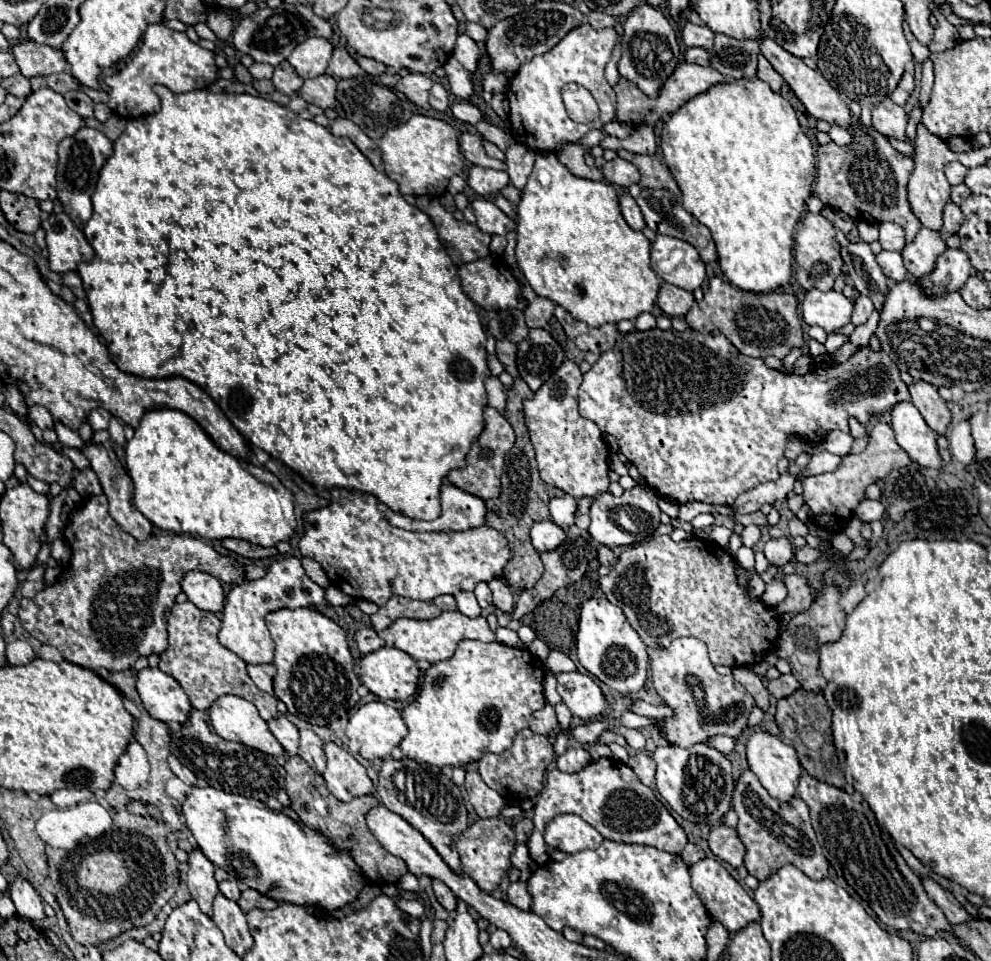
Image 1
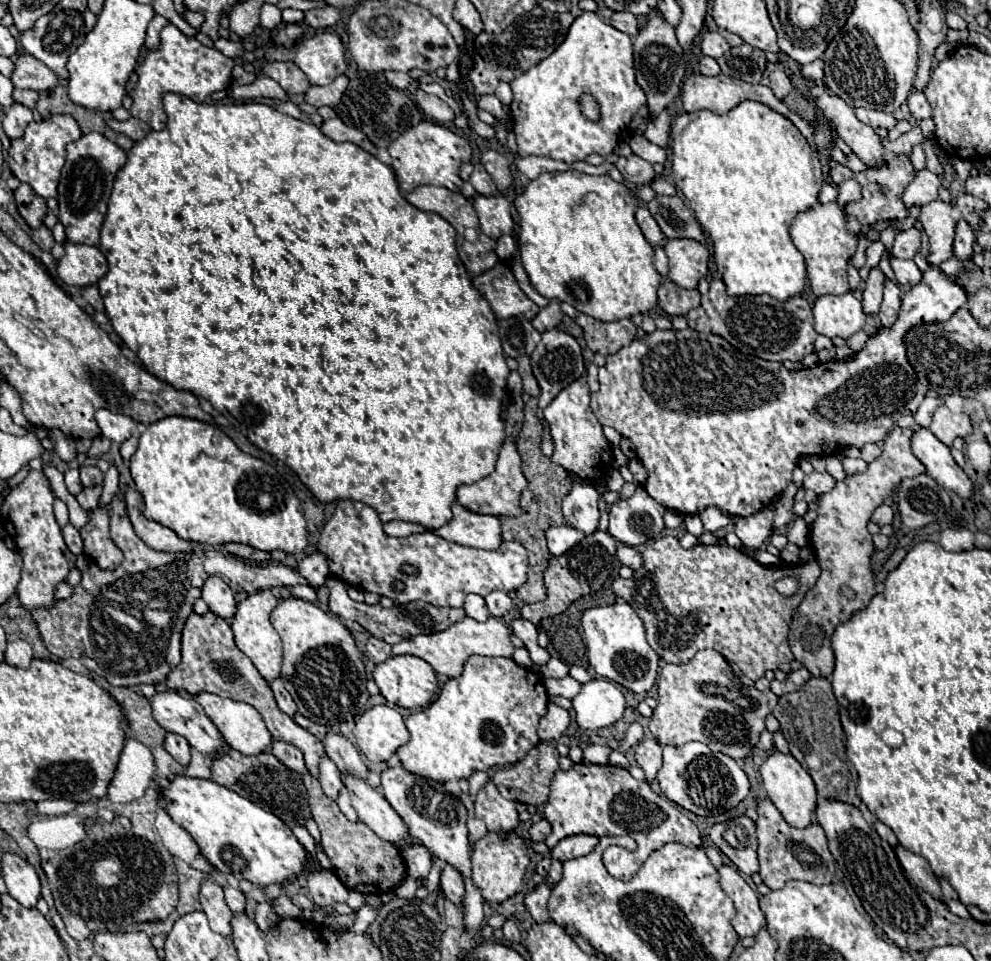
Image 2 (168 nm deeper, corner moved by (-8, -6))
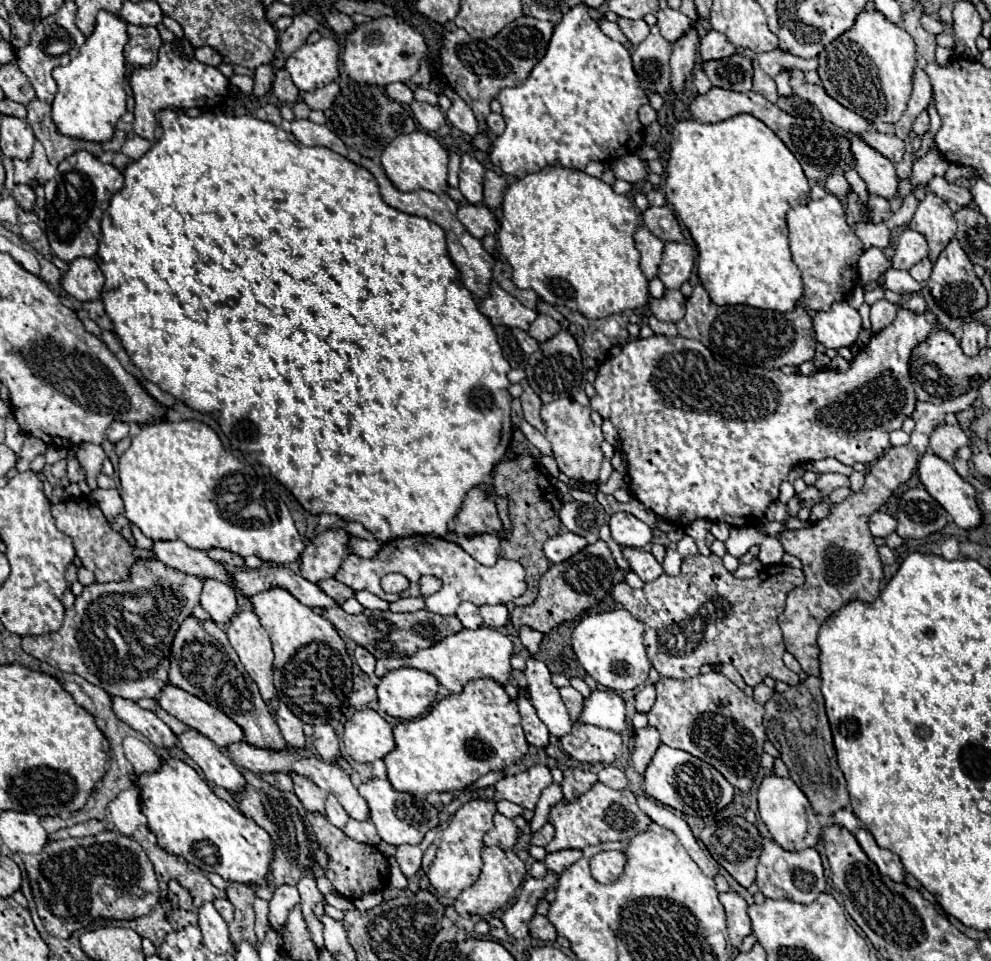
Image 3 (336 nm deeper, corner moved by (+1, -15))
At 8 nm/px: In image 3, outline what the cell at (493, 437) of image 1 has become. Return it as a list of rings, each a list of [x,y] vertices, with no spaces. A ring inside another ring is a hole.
[[[472,488],[464,504],[454,518],[454,532],[458,536],[478,536],[478,534],[498,534],[502,530],[502,522],[498,518],[494,500],[482,490]]]

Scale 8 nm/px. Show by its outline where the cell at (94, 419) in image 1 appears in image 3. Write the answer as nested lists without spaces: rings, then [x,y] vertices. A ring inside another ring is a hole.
[[[112,422],[110,426],[108,426],[108,440],[112,442],[112,444],[116,444],[118,440],[122,440],[124,436],[128,436],[128,424],[126,422]]]

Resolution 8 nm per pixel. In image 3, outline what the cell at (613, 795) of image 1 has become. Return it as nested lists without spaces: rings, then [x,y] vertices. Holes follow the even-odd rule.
[[[598,782],[592,786],[592,790],[582,794],[578,800],[570,804],[558,802],[552,808],[548,822],[554,824],[556,834],[554,834],[554,840],[546,846],[546,852],[558,852],[566,848],[580,850],[598,842],[608,842],[608,840],[630,840],[634,834],[648,828],[650,818],[638,808],[636,796],[628,788],[612,790],[604,786],[602,782]]]

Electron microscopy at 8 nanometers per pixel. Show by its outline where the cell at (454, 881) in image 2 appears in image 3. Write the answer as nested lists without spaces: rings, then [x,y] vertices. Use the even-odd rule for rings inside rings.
[[[480,798],[466,802],[456,810],[454,820],[442,832],[440,846],[436,850],[436,858],[432,860],[430,870],[428,870],[428,878],[430,878],[432,886],[436,888],[438,896],[454,900],[464,888],[472,886],[478,880],[480,870],[482,870],[482,858],[480,858],[480,852],[484,848],[482,836],[492,828],[494,812],[496,812],[496,802],[480,800]]]

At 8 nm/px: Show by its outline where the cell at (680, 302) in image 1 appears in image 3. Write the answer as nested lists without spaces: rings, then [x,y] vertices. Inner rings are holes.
[[[666,290],[664,298],[650,302],[650,310],[658,320],[678,322],[684,316],[684,302],[686,298],[680,294],[680,290]]]

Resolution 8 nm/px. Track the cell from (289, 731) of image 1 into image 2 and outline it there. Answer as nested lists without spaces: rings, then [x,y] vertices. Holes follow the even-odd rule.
[[[273,741],[271,753],[273,753],[283,765],[287,765],[289,769],[293,769],[293,771],[297,771],[297,773],[303,773],[303,771],[305,771],[305,761],[301,759],[301,751],[297,751],[297,747],[293,747],[291,743],[277,743],[277,741]]]

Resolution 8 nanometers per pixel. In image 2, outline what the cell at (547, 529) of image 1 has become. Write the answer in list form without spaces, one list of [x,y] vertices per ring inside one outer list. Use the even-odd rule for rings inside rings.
[[[561,525],[561,527],[549,527],[547,535],[547,549],[551,555],[563,555],[565,551],[569,551],[573,545],[577,545],[585,535],[569,525]]]

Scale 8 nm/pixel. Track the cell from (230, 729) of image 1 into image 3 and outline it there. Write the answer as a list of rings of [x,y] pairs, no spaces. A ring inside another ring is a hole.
[[[170,682],[162,688],[162,692],[158,696],[158,704],[168,714],[172,714],[180,722],[188,724],[190,728],[198,730],[200,734],[210,738],[220,748],[236,742],[236,740],[244,740],[242,728],[236,722],[232,722],[226,714],[212,708],[204,700],[184,692],[182,688],[172,686]]]

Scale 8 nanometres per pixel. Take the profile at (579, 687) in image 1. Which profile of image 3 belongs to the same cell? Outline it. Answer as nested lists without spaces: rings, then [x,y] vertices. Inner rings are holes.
[[[594,690],[592,696],[584,700],[580,722],[594,724],[622,734],[628,728],[626,704],[614,690]]]

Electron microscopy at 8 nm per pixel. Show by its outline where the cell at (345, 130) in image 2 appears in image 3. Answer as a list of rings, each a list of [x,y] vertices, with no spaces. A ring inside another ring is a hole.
[[[292,120],[290,132],[304,146],[324,146],[342,156],[348,156],[348,148],[344,146],[344,142],[334,132],[330,132],[326,126],[314,124],[310,120]]]

